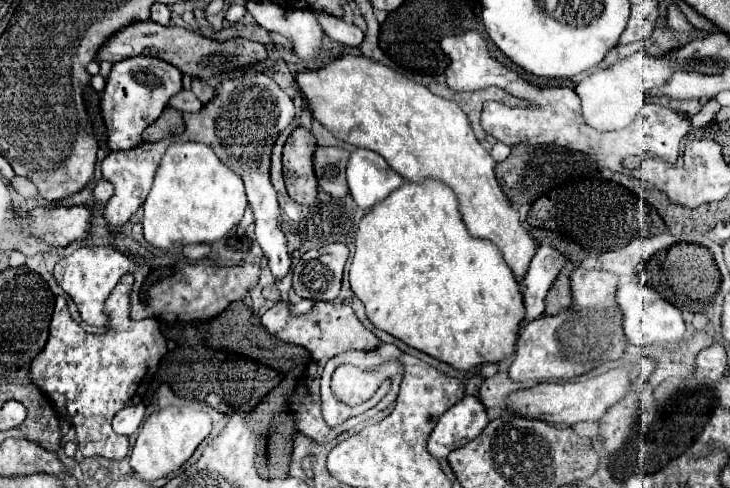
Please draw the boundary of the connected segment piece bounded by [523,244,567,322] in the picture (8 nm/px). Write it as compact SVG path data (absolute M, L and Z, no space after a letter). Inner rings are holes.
M549 244L539 246L539 250L535 252L535 256L529 264L529 272L525 278L527 292L523 296L523 302L525 302L525 318L523 320L531 322L545 312L545 296L549 294L565 260L567 258L557 248L549 246Z

